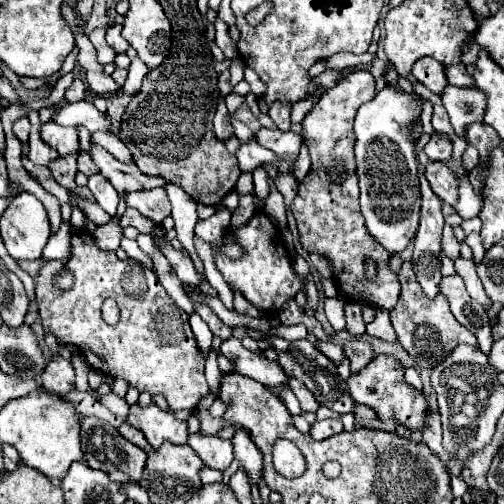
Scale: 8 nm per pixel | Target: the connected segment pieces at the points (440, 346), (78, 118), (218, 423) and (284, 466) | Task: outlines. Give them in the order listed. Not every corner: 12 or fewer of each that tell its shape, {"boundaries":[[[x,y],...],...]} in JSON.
{"boundaries":[[[411,260],[399,270],[401,296],[389,312],[399,344],[421,368],[453,344],[477,346],[441,292],[421,292]],[[91,102],[63,104],[51,120],[89,132],[117,132]],[[197,408],[201,434],[215,434],[225,426],[223,418],[213,418],[207,408]],[[277,440],[273,462],[289,478],[305,472],[305,458],[289,440]]]}

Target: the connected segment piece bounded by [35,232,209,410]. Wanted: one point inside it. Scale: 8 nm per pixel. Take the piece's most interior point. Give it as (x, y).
(153, 347)

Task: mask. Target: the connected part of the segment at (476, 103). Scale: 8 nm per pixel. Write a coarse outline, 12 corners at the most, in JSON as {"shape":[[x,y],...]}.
{"shape":[[445,88],[443,106],[453,128],[483,120],[485,98],[477,88]]}

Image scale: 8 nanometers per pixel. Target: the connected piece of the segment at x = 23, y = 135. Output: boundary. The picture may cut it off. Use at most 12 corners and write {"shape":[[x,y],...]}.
{"shape":[[23,116],[13,124],[21,144],[29,142],[31,122]]}

